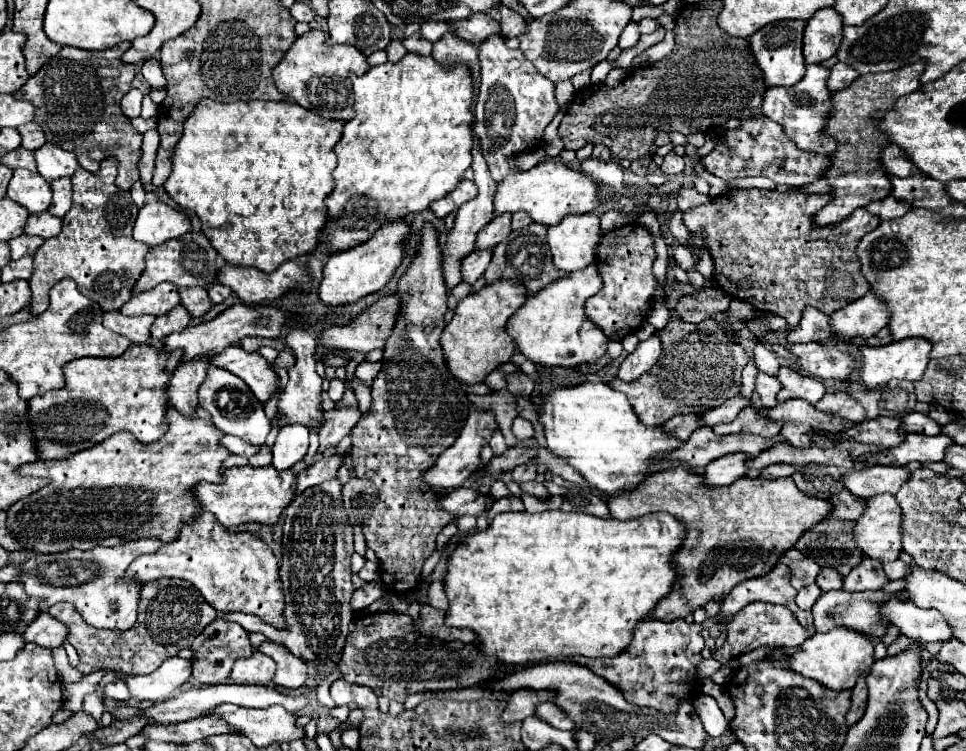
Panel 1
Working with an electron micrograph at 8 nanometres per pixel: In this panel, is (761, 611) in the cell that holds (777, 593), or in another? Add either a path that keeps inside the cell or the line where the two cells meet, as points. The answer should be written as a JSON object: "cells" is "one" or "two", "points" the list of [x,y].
{"cells":"two","points":[[735,614],[740,613],[751,602],[767,601],[774,605],[785,605],[786,609],[791,610],[795,614],[803,628],[813,628]]}

